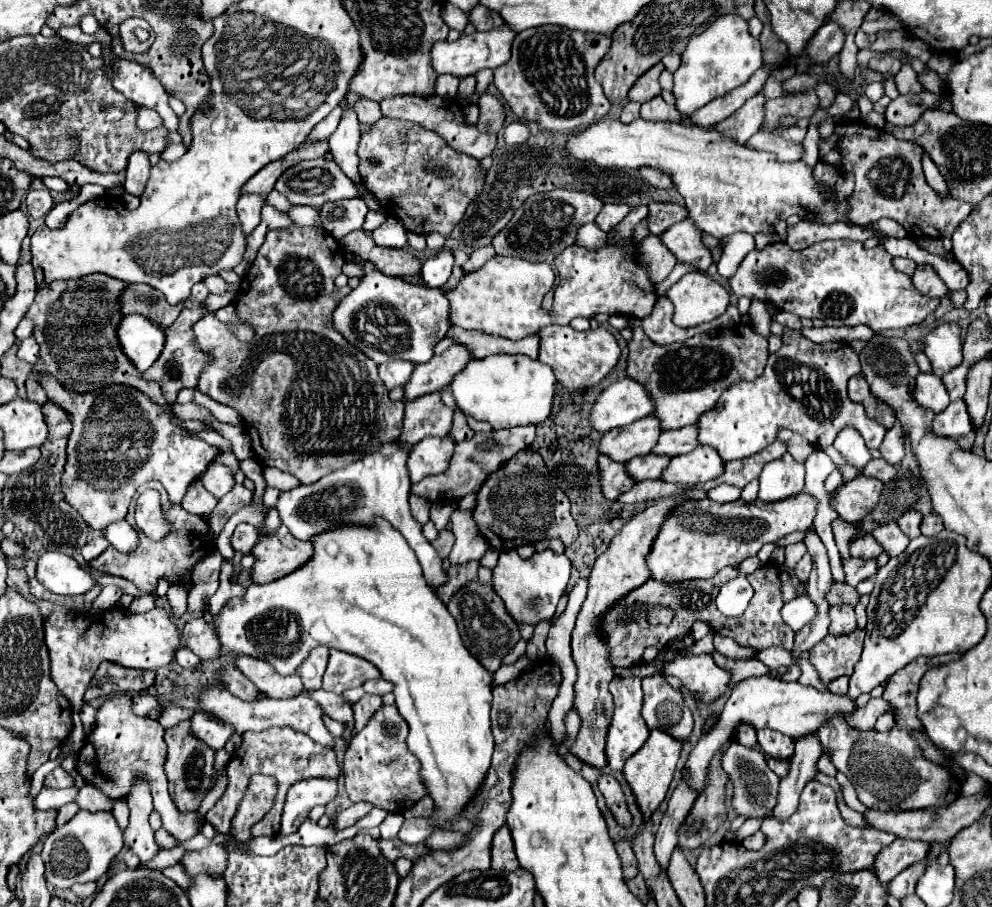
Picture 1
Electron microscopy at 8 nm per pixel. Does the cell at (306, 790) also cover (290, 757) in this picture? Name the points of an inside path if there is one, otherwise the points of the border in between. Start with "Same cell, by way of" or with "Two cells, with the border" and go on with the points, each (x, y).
Two cells, with the border (279, 834), (286, 793), (295, 782), (311, 778), (336, 780)

